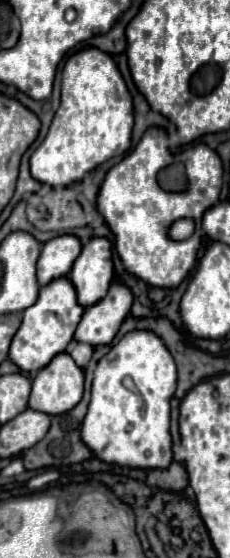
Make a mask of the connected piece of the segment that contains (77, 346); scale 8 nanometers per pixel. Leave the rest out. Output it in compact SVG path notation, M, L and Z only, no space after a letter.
M73 340L73 342L67 346L67 354L71 354L73 360L75 360L81 368L85 368L87 362L89 362L89 358L91 358L91 354L93 354L93 346Z

